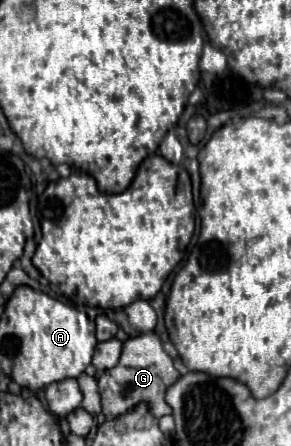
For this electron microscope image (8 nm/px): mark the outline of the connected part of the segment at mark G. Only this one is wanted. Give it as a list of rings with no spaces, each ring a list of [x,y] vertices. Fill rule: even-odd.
[[[154,332],[148,334],[138,334],[134,338],[128,338],[124,342],[122,348],[122,356],[120,362],[106,370],[100,378],[98,378],[98,390],[102,396],[102,412],[104,416],[116,418],[124,412],[128,412],[132,406],[136,406],[140,400],[146,400],[148,406],[152,408],[152,414],[156,418],[164,416],[164,414],[172,414],[172,408],[168,408],[168,404],[164,402],[164,392],[170,384],[174,384],[178,380],[178,372],[172,364],[172,358],[164,352],[160,338]]]

